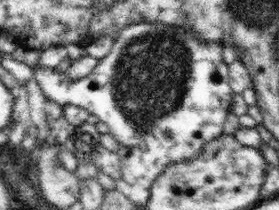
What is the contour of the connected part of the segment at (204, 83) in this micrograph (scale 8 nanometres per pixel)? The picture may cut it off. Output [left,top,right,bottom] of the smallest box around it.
[31,21,234,189]

